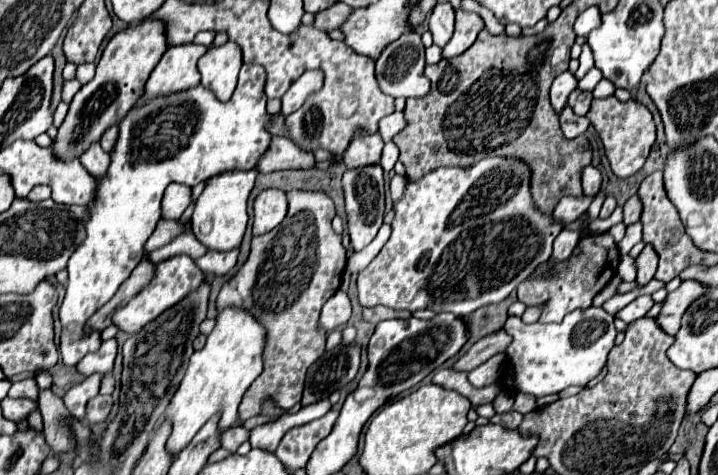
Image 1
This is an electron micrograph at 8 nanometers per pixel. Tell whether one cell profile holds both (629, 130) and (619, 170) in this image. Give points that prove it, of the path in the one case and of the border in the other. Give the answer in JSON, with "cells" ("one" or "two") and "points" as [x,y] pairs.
{"cells":"one","points":[[616,153],[616,167]]}

